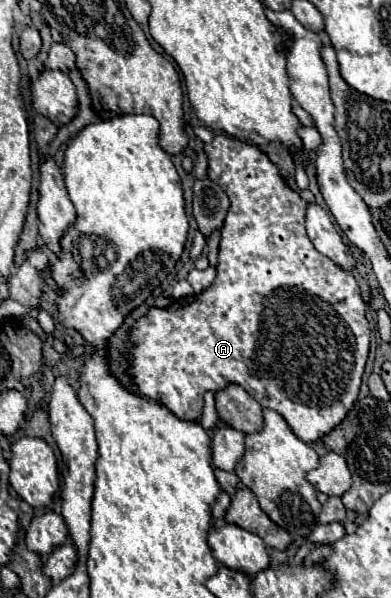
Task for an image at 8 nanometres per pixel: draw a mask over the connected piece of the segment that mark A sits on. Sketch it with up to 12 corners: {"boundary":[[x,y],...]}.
{"boundary":[[216,135],[218,275],[130,333],[184,421],[238,383],[304,443],[360,393],[358,283],[264,151]]}

